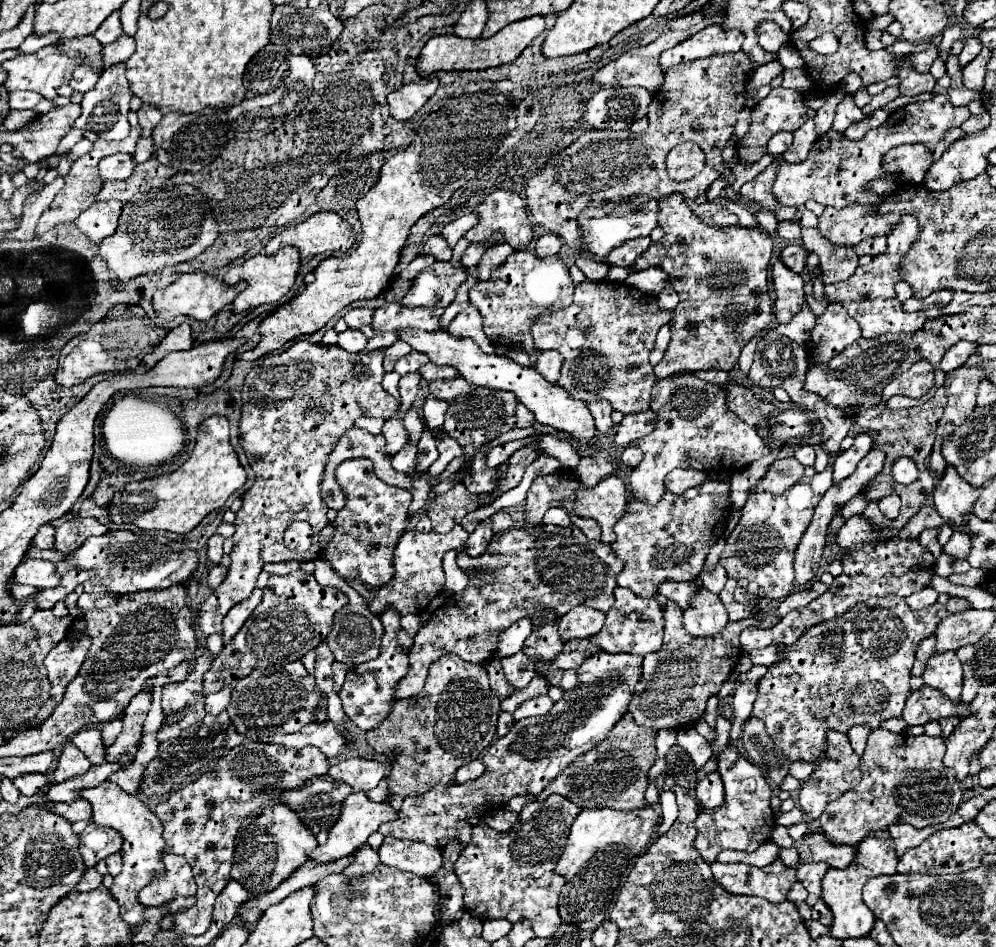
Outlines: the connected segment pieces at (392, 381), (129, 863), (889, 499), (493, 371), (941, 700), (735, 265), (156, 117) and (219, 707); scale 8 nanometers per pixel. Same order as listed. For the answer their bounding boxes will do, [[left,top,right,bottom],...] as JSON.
[[382,371,400,399],[80,781,166,925],[878,493,900,519],[398,329,596,441],[902,685,972,725],[634,193,774,377],[138,105,162,137],[206,687,232,715]]

